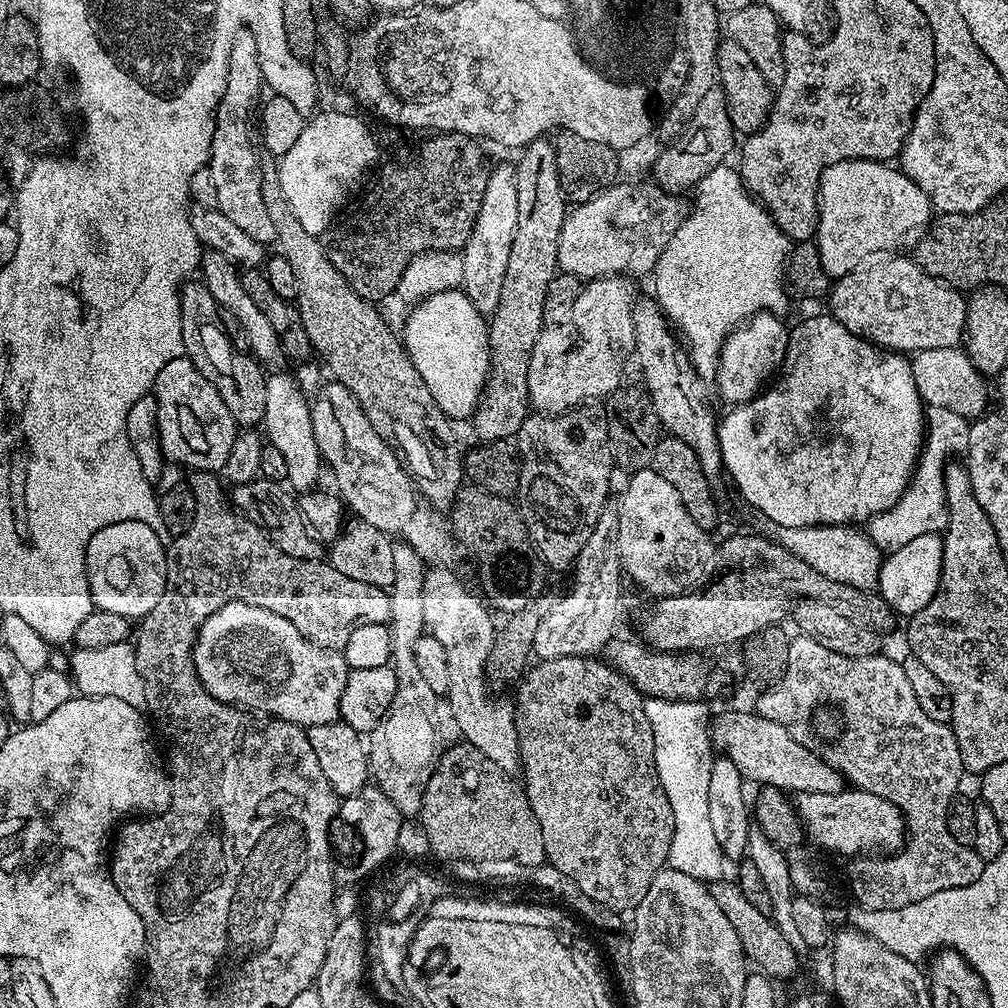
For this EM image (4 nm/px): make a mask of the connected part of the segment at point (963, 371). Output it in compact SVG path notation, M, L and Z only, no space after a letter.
M963 347L942 350L922 350L910 356L914 386L928 408L945 407L967 418L979 418L989 411L990 384L986 377L970 362Z

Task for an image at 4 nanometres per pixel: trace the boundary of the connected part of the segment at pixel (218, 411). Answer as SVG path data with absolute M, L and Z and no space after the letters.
M187 356L168 360L158 374L154 385L158 406L158 430L160 445L165 457L192 472L219 473L230 458L230 446L234 446L238 426L222 402L222 394L214 390L210 382L194 366Z

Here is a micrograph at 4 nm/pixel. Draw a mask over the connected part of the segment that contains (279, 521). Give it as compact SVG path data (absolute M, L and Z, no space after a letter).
M261 478L235 485L230 492L230 503L237 512L242 512L249 518L255 517L260 527L268 533L268 537L276 543L276 548L282 550L282 554L290 554L290 558L303 560L321 559L321 541L312 535L311 528L304 521L297 497L281 481Z

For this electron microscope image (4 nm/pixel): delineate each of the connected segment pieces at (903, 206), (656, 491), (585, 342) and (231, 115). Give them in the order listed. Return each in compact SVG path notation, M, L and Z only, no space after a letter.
M843 160L827 168L820 179L818 222L814 237L816 249L828 277L847 276L857 271L867 261L864 260L867 256L884 252L887 248L896 248L907 236L915 237L923 233L933 219L931 200L899 167L883 160Z
M651 466L639 468L627 478L628 485L616 508L620 563L627 579L629 576L638 587L645 588L652 598L680 596L701 587L713 575L717 563L713 537L686 514L674 486Z
M624 274L589 279L581 287L578 302L574 302L568 317L562 323L549 324L540 331L538 342L534 342L534 350L530 354L528 375L528 403L537 413L556 416L560 412L569 412L579 404L607 397L609 392L621 387L620 356L616 353L615 344L616 340L628 345L633 343L632 308L636 305L638 293L631 283L635 284Z
M242 30L230 46L226 90L216 107L210 167L214 186L218 189L216 207L222 214L226 214L226 218L230 218L230 222L234 222L244 233L250 234L254 242L268 246L275 241L276 235L266 205L262 202L260 156L252 149L251 144L252 134L254 138L254 113L258 108L256 99L260 96L260 88L262 89L262 77L256 39L251 31Z

